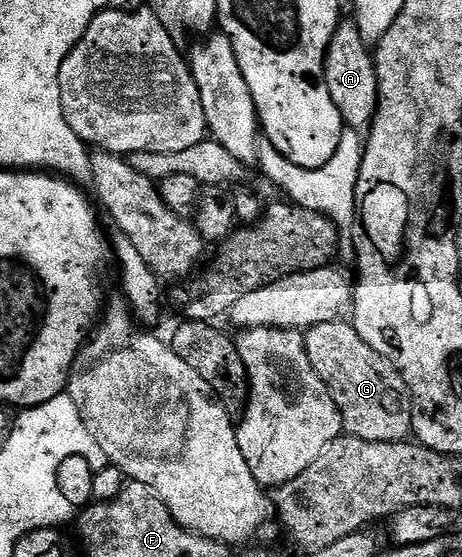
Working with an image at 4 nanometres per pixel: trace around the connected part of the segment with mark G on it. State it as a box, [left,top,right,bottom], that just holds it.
[305,320,414,443]

